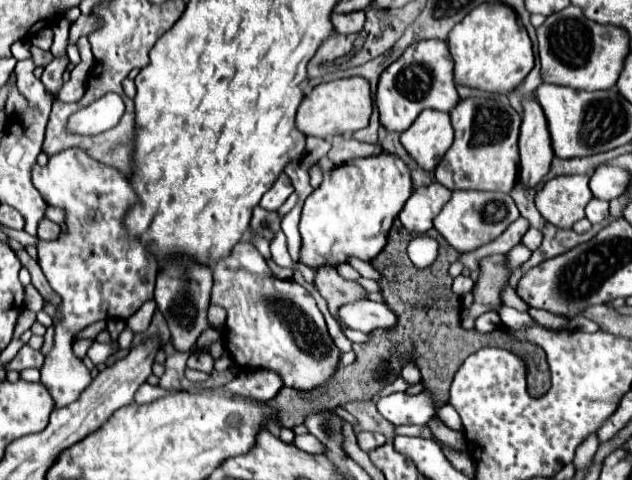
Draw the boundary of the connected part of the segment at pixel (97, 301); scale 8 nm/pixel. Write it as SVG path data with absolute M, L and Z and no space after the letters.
M66 149L50 157L46 167L36 165L32 169L32 183L48 205L58 205L66 211L68 225L68 233L62 233L56 241L38 241L38 265L44 271L50 287L62 297L62 321L54 325L54 347L40 371L40 383L46 385L50 397L54 397L54 409L60 409L70 405L92 381L86 365L72 353L74 333L82 331L86 325L100 319L128 319L130 315L134 315L144 301L152 299L158 263L154 255L148 251L148 247L138 237L130 235L124 227L126 213L130 211L130 207L140 203L140 199L134 193L128 179L116 169L108 165L98 165L98 161L88 157L82 149Z

